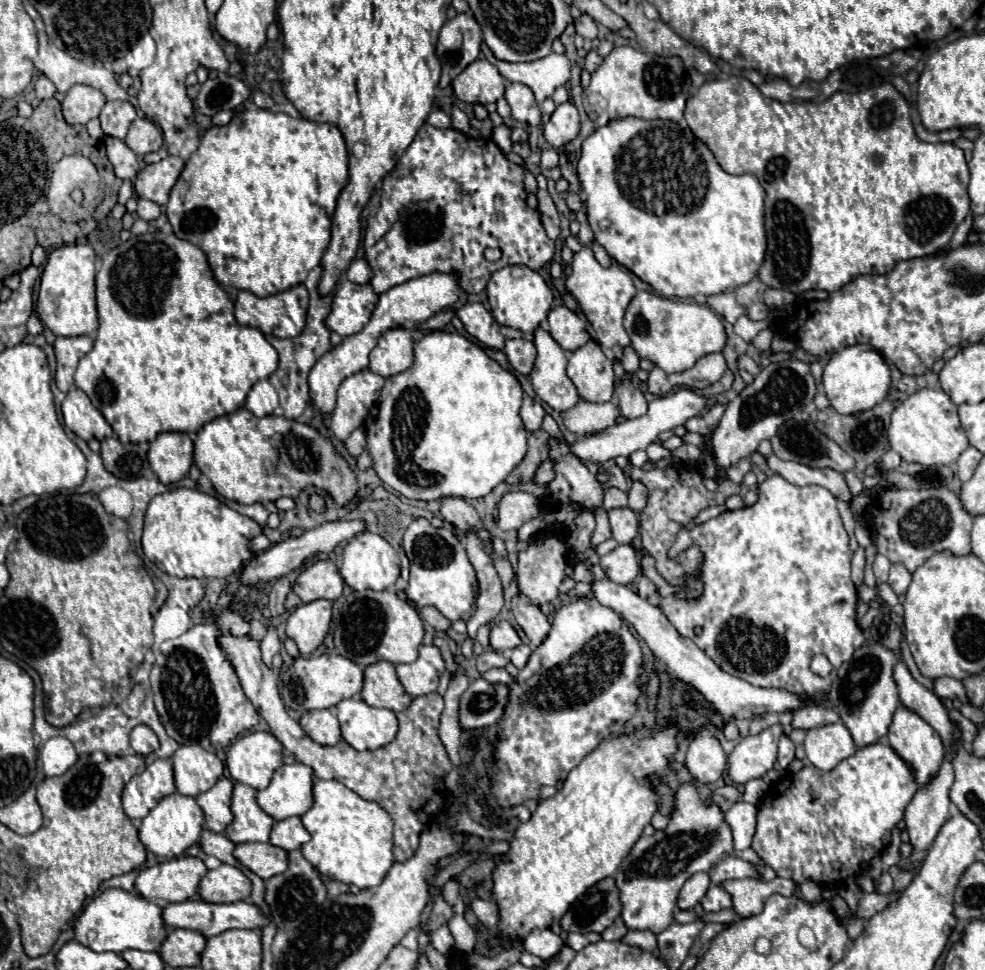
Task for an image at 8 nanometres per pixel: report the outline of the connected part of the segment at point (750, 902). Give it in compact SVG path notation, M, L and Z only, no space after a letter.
M776 877L770 883L762 879L732 879L722 885L730 895L738 917L746 919L764 909L764 901L774 893L789 897L795 894L796 883Z

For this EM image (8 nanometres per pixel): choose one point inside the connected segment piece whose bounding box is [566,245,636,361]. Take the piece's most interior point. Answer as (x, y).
(603, 293)

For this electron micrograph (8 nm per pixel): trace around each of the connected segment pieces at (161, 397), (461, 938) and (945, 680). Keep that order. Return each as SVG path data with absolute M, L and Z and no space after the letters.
M164 233L132 235L126 243L118 245L116 249L106 253L102 257L102 265L100 265L100 271L96 275L96 299L98 299L98 319L100 319L98 335L94 341L94 349L80 359L74 381L76 381L76 387L80 387L84 393L88 393L90 401L96 405L96 409L100 409L100 413L104 413L106 421L110 423L110 427L114 429L118 439L124 443L154 441L156 435L164 433L164 431L182 431L182 433L200 431L204 427L204 423L238 411L246 401L248 389L256 381L268 379L278 367L278 353L266 341L262 331L254 329L254 327L242 327L236 323L234 305L228 299L226 291L220 287L220 283L214 279L204 251L200 247L192 245L190 241L178 239L176 235L164 235Z
M456 911L448 921L446 921L454 941L456 941L456 949L464 951L464 953L472 953L476 947L476 933L474 929L466 923L462 911Z
M940 677L934 681L934 693L940 697L940 699L960 699L962 703L968 701L966 697L966 689L964 689L964 683L962 681L956 681L956 679L950 679L950 677Z

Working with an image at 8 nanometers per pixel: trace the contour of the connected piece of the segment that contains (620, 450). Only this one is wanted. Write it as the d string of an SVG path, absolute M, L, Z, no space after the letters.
M678 389L678 391L674 391L672 395L664 395L664 397L654 399L654 401L648 405L648 413L646 413L646 415L636 417L636 419L630 419L630 421L624 421L624 423L618 423L618 425L612 425L612 427L608 427L608 429L600 431L600 433L586 435L586 437L582 437L582 439L578 439L578 441L574 441L574 443L568 443L568 441L564 439L562 431L556 429L558 425L556 425L556 421L554 421L550 415L544 417L544 425L542 425L542 427L544 427L552 437L556 437L560 443L566 443L566 445L570 447L572 455L578 457L584 465L588 465L588 463L606 463L606 461L610 461L610 459L616 459L618 455L630 457L630 453L634 453L634 451L638 451L638 449L646 449L650 443L658 441L660 433L668 433L668 431L672 431L672 429L684 425L690 417L696 417L696 415L706 407L706 403L708 403L708 399L702 397L702 395L698 395L698 393L694 393L694 389Z

